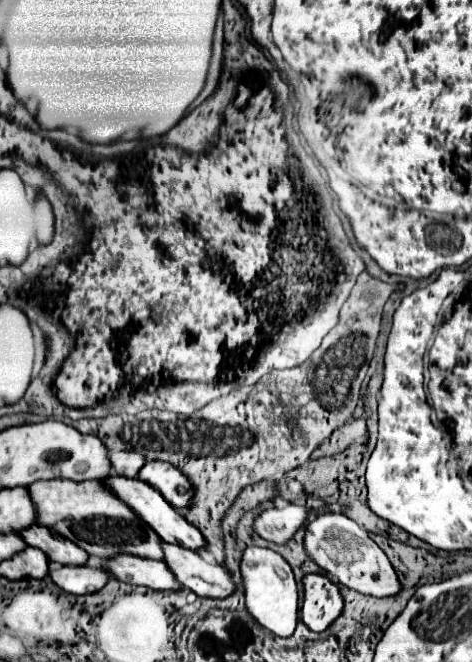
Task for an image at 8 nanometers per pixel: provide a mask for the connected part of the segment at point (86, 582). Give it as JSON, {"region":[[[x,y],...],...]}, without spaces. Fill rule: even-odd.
{"region":[[[55,565],[49,573],[51,581],[59,585],[63,591],[73,595],[87,595],[103,589],[109,581],[107,569],[89,567],[89,565]],[[97,583],[97,587],[95,587]]]}

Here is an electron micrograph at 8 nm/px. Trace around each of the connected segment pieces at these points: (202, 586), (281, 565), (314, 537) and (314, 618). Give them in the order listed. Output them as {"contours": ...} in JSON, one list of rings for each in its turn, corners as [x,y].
{"contours":[[[[163,543],[163,551],[165,563],[175,573],[179,583],[199,597],[225,599],[235,593],[235,581],[223,565],[211,565],[199,553],[171,543]]],[[[247,547],[241,559],[241,575],[245,583],[247,611],[271,633],[279,637],[293,635],[299,621],[299,589],[291,565],[271,549]]],[[[325,513],[325,515],[319,515],[315,521],[311,521],[307,525],[305,547],[307,547],[307,553],[313,557],[313,561],[319,567],[323,567],[335,583],[341,583],[359,593],[379,598],[397,595],[401,591],[401,583],[387,555],[373,543],[369,533],[361,529],[355,521],[351,521],[347,515]]],[[[321,573],[305,575],[305,601],[303,601],[303,623],[311,631],[325,631],[343,613],[343,595],[339,587]]]]}

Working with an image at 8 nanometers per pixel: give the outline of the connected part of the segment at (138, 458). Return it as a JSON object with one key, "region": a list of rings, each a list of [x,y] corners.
{"region":[[[111,451],[109,459],[111,459],[115,471],[119,475],[129,477],[129,479],[135,479],[137,473],[139,473],[139,469],[147,463],[147,459],[143,455],[139,455],[137,451],[119,451],[119,453]]]}

